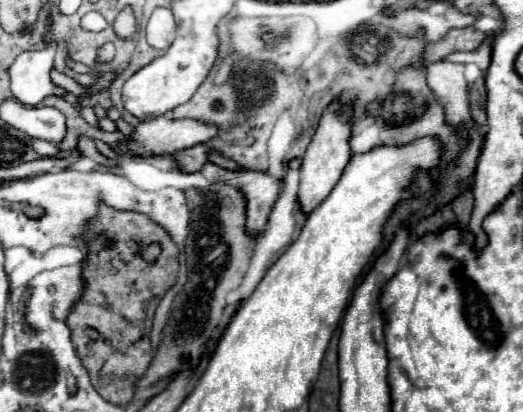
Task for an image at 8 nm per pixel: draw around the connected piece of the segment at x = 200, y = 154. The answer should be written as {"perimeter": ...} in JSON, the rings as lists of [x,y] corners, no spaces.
{"perimeter":[[[206,144],[192,146],[190,150],[182,150],[182,154],[174,154],[174,160],[180,164],[184,172],[198,172],[208,162],[210,148]]]}

